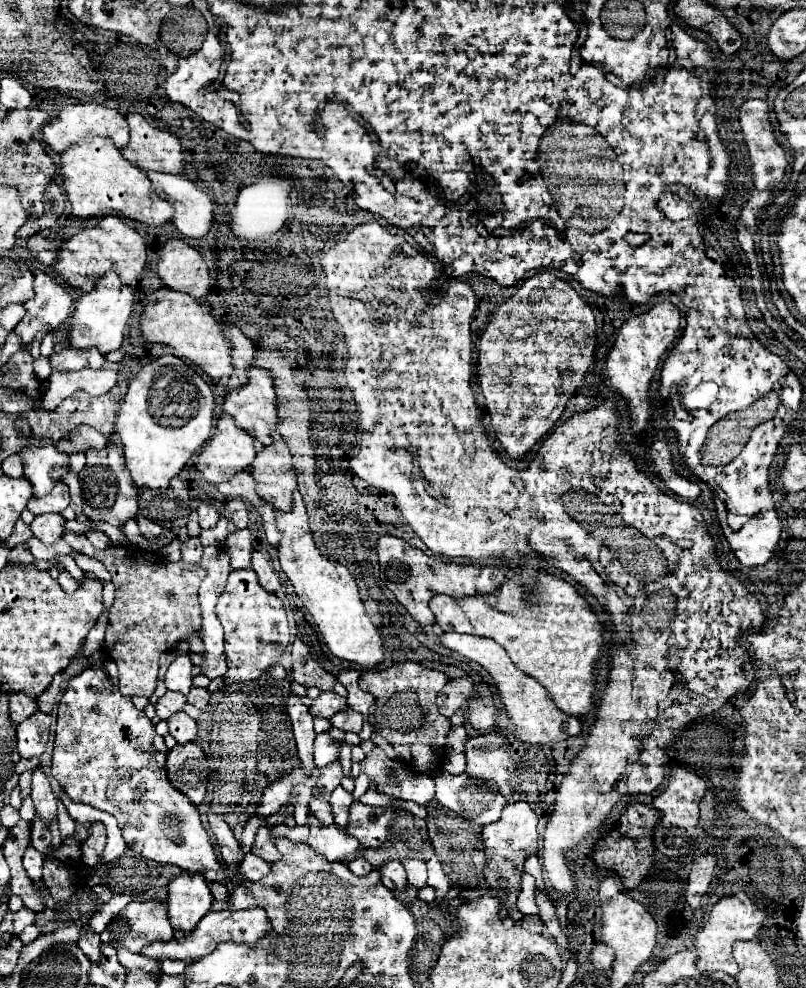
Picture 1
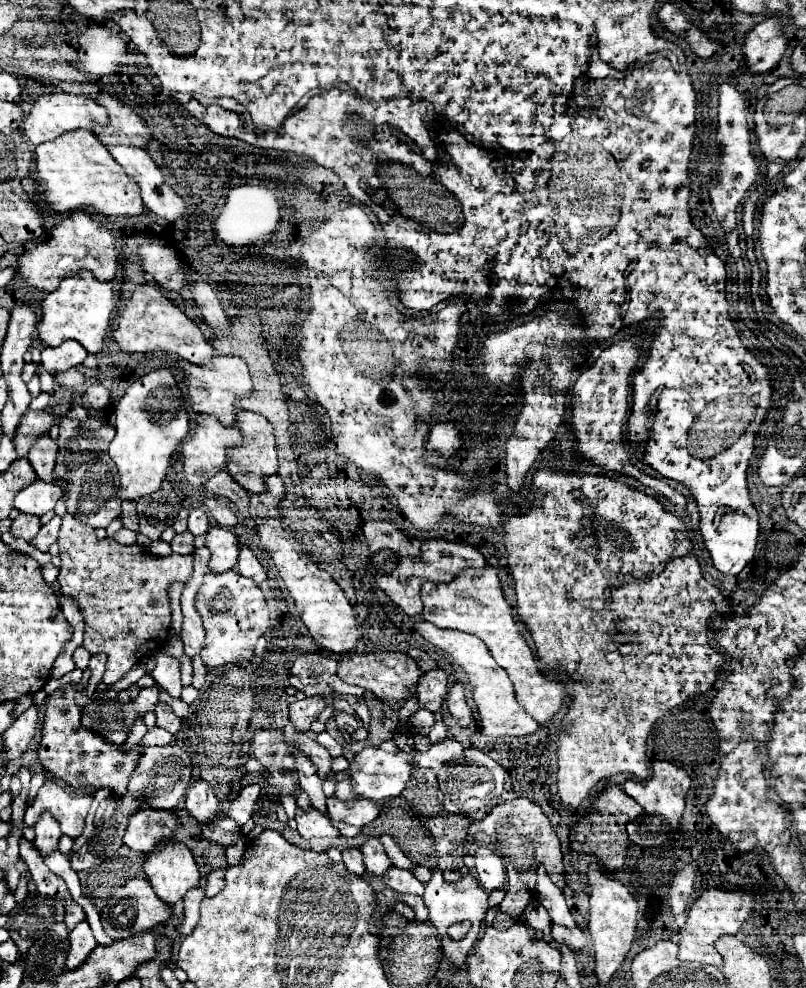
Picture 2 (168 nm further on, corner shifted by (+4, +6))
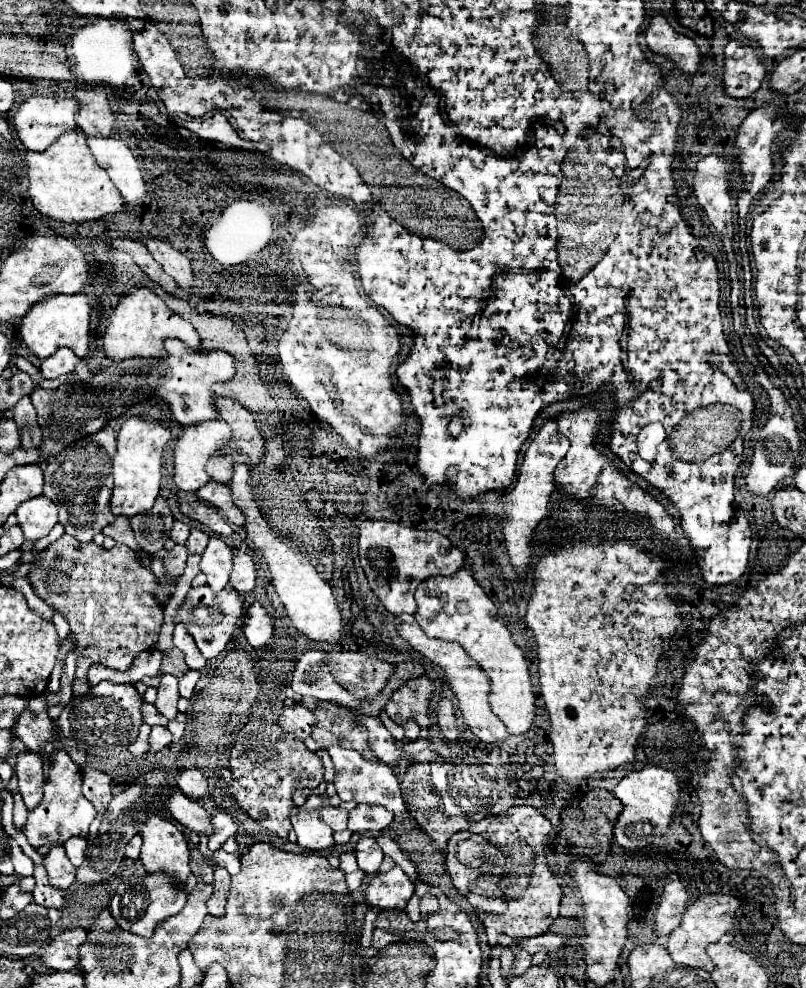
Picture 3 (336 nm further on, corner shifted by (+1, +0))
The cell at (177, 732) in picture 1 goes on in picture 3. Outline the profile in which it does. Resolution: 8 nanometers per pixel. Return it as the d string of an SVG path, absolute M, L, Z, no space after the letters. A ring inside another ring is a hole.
M144 702L144 706L142 706L142 712L144 712L144 722L146 724L150 724L150 726L168 726L168 720L156 710L156 706L154 704L148 704L148 702Z

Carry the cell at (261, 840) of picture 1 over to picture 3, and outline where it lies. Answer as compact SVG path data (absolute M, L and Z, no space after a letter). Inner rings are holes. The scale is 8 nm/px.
M174 790L172 796L166 802L168 810L174 814L174 818L184 824L188 830L196 834L206 834L208 838L214 834L214 826L210 822L210 814L198 804L186 798L180 790Z

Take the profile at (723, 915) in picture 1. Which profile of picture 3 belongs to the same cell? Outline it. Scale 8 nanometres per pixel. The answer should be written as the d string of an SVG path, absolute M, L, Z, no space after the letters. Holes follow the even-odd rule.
M704 892L704 896L700 896L692 906L686 908L684 912L684 920L678 928L670 933L668 940L668 950L670 956L676 964L684 964L684 966L692 966L692 968L704 968L704 950L708 944L718 942L724 934L728 934L729 929L736 922L736 910L740 907L740 900L728 894L720 894L720 892Z

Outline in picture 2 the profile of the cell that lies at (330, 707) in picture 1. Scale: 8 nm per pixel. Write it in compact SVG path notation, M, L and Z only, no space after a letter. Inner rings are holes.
M321 696L303 698L303 700L289 704L289 718L299 732L307 732L311 722L315 722L319 718L319 714L323 712L325 706L327 706L327 702Z

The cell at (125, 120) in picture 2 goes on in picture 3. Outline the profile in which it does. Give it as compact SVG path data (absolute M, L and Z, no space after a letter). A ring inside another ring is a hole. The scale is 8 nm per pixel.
M94 88L82 94L75 121L86 136L110 138L116 134L114 130L116 112L112 110L104 88Z

